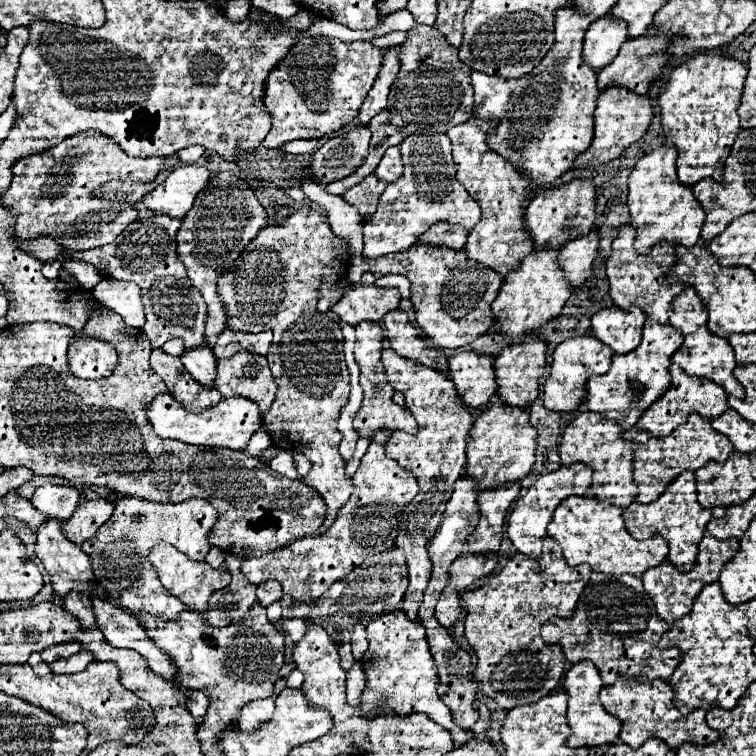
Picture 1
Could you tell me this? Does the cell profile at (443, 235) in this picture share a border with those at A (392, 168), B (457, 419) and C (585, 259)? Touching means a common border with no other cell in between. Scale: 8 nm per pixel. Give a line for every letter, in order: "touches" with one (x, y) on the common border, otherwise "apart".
A: apart
B: apart
C: apart

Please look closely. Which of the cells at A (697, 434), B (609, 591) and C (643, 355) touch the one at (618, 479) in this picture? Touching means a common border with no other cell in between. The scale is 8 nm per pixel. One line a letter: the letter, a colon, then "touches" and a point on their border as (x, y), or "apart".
A: touches (633, 462)
B: apart
C: touches (608, 417)

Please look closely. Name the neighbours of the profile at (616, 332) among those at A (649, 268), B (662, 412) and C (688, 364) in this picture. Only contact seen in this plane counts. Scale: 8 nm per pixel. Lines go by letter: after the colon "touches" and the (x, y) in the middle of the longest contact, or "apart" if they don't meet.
A: touches (630, 307)
B: apart
C: apart

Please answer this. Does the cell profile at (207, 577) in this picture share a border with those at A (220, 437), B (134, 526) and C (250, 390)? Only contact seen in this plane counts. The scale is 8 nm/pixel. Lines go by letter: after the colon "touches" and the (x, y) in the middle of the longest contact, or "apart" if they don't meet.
A: apart
B: touches (158, 575)
C: apart

